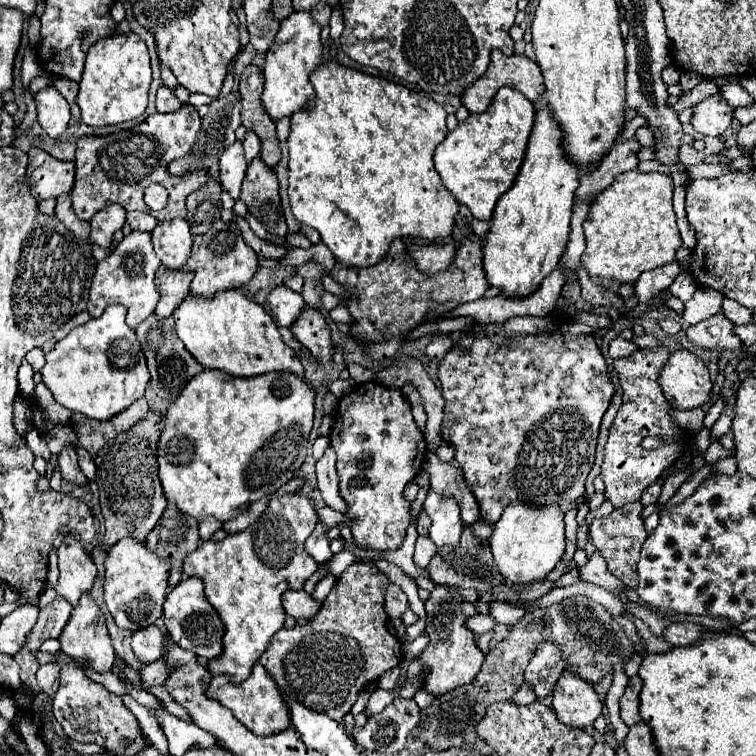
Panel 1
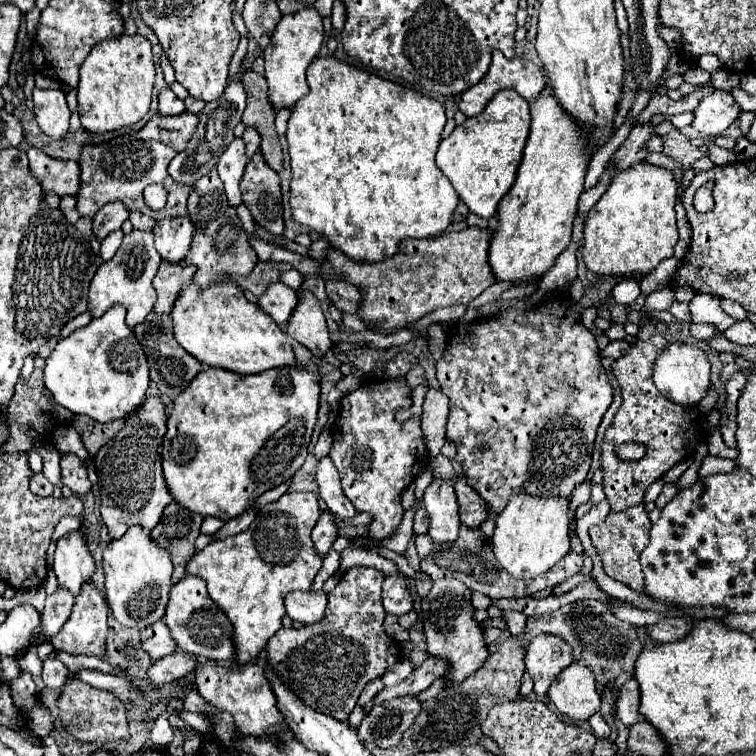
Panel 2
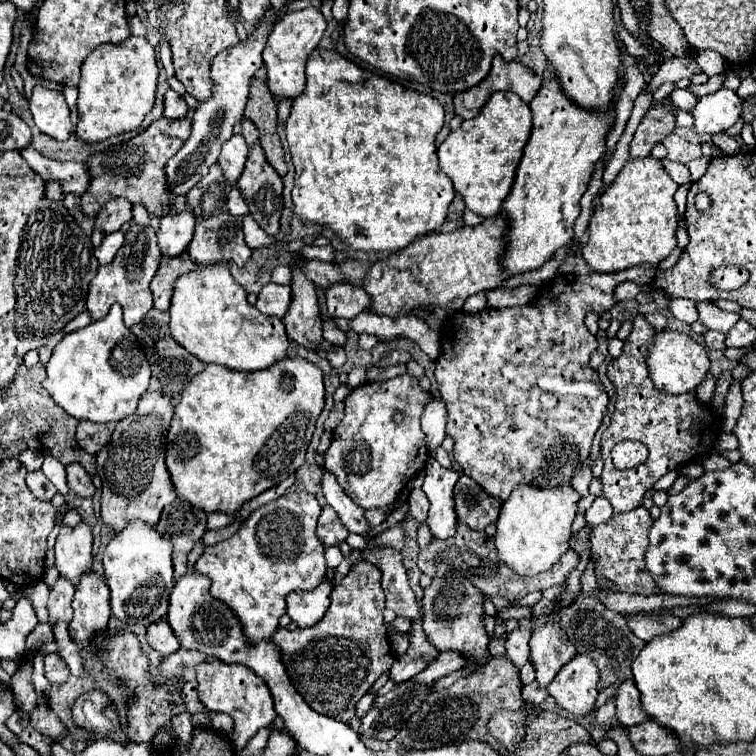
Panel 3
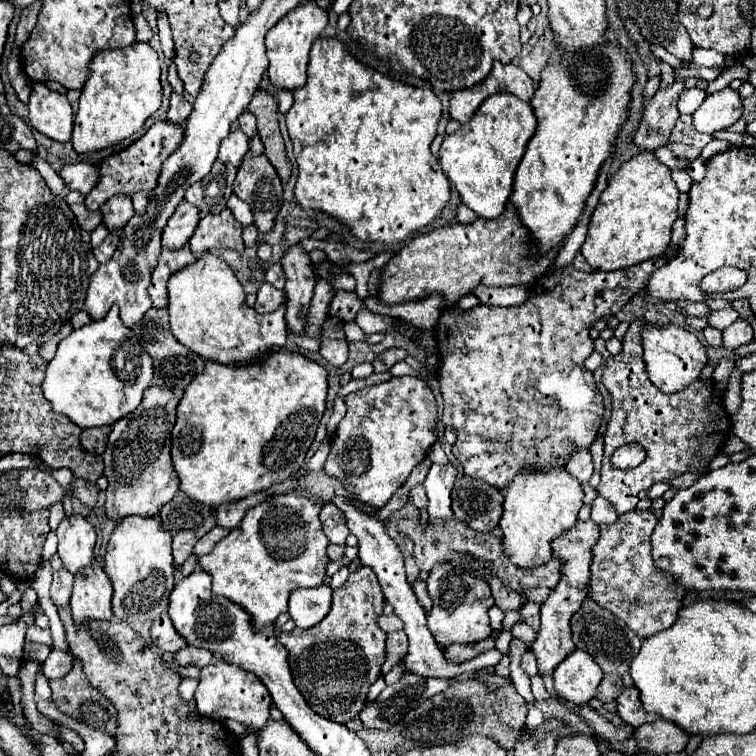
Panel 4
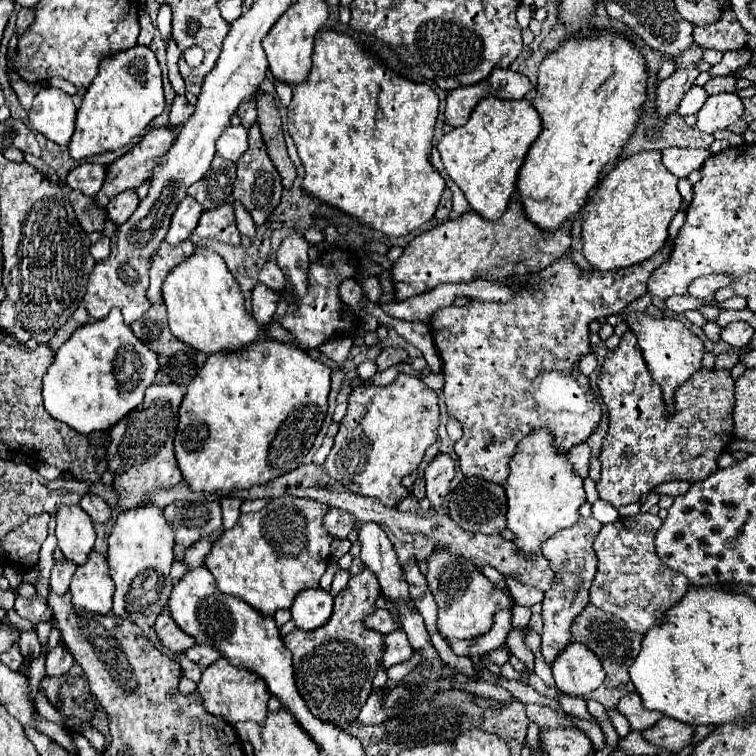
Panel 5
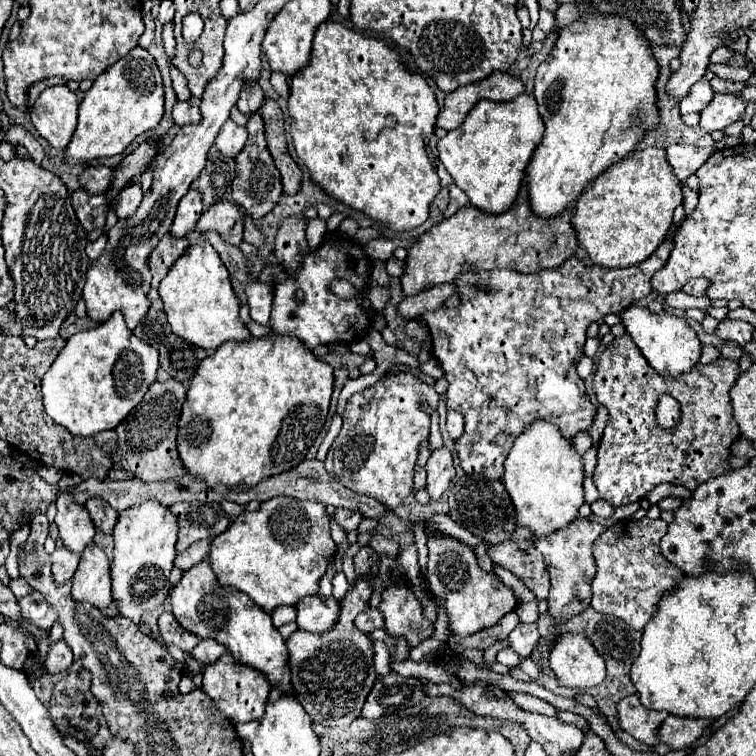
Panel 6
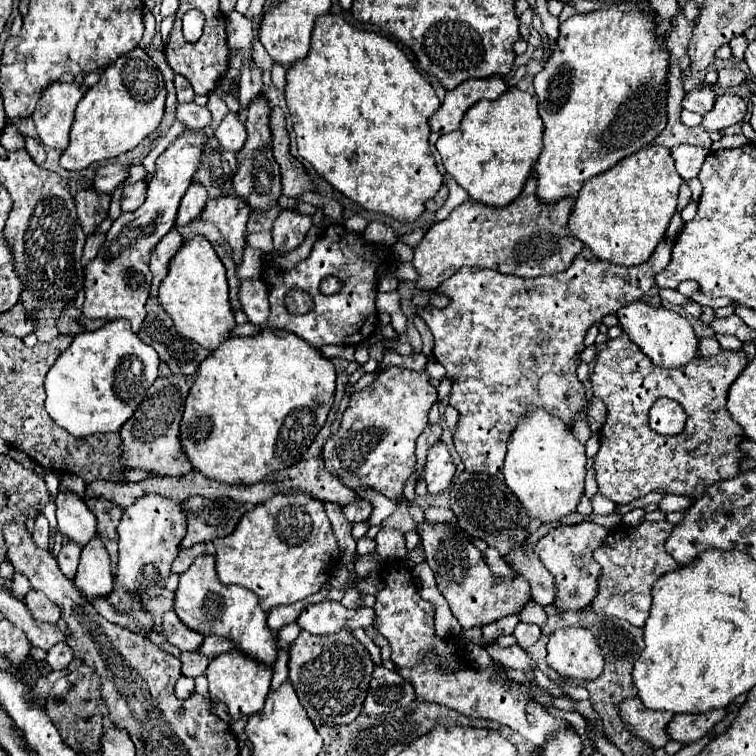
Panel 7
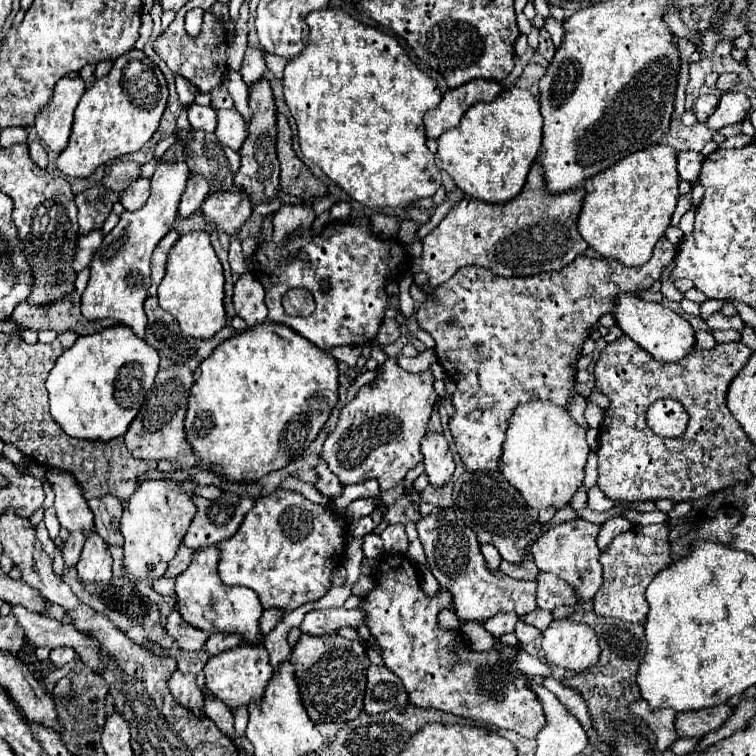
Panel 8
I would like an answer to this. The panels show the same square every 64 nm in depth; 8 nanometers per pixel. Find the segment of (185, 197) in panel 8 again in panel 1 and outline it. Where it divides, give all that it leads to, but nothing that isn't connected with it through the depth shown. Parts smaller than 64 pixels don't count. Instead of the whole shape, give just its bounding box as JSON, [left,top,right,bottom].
[152,220,192,270]

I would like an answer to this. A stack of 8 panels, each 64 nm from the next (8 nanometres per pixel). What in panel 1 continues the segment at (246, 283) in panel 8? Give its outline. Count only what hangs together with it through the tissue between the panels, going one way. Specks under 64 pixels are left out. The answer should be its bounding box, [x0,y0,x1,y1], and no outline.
[268,286,306,328]

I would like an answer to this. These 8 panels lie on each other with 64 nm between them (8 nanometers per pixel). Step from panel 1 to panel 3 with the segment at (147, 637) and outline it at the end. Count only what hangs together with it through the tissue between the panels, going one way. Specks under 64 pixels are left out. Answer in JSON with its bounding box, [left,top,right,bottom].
[146,618,180,656]

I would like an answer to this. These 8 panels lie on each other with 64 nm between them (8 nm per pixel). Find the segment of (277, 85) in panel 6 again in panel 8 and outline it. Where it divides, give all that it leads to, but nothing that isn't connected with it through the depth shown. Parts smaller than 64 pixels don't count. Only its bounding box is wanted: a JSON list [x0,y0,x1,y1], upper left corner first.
[266,54,286,80]

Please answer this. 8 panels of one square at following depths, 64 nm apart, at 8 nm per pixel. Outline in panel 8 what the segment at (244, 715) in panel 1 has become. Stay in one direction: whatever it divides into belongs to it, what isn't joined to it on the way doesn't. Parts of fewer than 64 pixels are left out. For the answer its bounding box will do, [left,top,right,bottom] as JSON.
[204,644,274,710]

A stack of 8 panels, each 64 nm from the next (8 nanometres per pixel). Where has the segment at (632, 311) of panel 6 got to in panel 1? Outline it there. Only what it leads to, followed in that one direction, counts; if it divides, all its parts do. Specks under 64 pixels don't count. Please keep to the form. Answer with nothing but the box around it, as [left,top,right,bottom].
[660,352,712,410]

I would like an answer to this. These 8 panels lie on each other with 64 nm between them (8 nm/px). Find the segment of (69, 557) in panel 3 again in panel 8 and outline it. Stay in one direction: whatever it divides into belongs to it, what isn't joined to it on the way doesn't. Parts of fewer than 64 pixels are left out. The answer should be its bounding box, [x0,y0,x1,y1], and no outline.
[46,470,94,536]

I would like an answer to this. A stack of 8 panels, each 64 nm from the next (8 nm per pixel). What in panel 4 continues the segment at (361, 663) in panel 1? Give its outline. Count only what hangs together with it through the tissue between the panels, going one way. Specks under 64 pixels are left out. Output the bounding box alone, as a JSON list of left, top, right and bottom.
[280,566,386,724]

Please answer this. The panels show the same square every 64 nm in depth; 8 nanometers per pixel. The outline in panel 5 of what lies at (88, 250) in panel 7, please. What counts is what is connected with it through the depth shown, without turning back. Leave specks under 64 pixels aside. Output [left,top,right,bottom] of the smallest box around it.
[90,236,110,262]

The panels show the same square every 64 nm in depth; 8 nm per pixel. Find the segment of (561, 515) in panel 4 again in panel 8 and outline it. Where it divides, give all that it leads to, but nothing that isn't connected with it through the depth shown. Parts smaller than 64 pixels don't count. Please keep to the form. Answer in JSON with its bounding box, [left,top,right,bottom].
[502,402,590,510]

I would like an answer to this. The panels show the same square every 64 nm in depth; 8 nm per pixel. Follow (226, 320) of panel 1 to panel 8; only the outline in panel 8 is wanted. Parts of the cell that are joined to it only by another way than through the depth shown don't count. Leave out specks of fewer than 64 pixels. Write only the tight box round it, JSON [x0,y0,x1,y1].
[158,232,226,340]

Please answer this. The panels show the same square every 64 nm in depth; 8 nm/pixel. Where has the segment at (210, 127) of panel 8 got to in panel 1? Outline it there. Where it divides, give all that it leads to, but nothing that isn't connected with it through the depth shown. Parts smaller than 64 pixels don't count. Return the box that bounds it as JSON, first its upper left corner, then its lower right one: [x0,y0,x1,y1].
[156,86,182,112]

